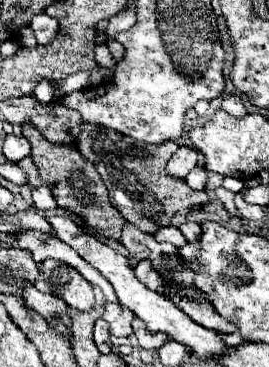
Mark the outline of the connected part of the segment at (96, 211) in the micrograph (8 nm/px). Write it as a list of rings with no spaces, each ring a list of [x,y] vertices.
[[[22,125],[22,135],[30,141],[32,161],[38,167],[40,177],[48,183],[58,207],[78,215],[88,225],[88,231],[102,231],[104,237],[120,241],[120,233],[126,225],[126,219],[108,203],[106,183],[102,181],[96,167],[88,159],[82,159],[76,147],[48,143],[34,125]]]

